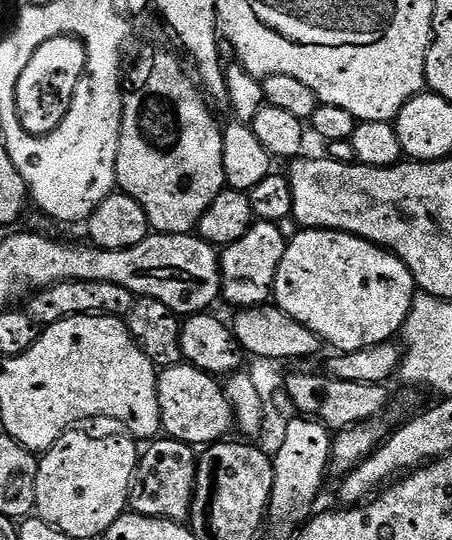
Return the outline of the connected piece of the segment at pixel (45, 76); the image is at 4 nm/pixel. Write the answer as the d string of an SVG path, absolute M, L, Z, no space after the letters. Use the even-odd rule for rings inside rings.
M59 35L46 41L30 57L30 65L22 69L16 90L16 112L22 127L32 135L49 135L66 117L72 104L74 89L86 65L86 49L73 35Z

